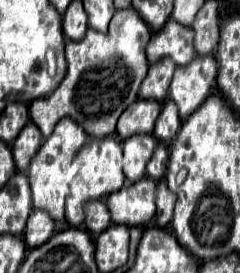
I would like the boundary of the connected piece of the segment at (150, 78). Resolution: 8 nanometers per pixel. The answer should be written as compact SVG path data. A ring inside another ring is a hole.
M163 58L155 64L149 66L147 76L141 84L139 96L141 98L155 98L155 100L165 100L169 94L169 84L175 72L175 64L169 58Z

